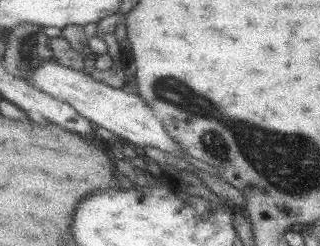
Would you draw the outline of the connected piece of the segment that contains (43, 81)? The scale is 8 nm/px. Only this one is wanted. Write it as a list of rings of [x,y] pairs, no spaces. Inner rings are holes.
[[[48,61],[27,72],[29,82],[36,88],[67,102],[76,113],[95,126],[101,126],[112,132],[119,140],[129,141],[136,148],[152,146],[179,157],[181,148],[168,136],[161,121],[151,108],[136,94],[126,88],[115,89],[107,84],[92,79],[82,71]]]

